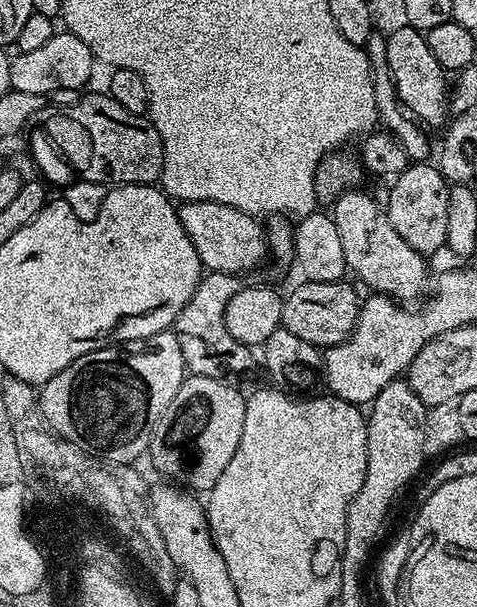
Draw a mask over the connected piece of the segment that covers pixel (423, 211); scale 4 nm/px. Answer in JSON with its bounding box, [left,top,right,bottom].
[385,161,449,257]

